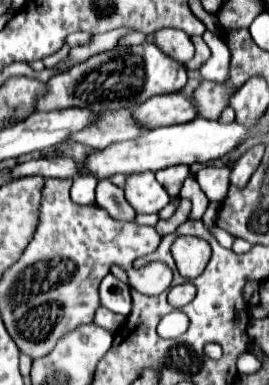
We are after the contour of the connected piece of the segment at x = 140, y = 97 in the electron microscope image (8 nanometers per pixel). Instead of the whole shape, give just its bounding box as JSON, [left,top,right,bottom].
[35,43,187,111]

